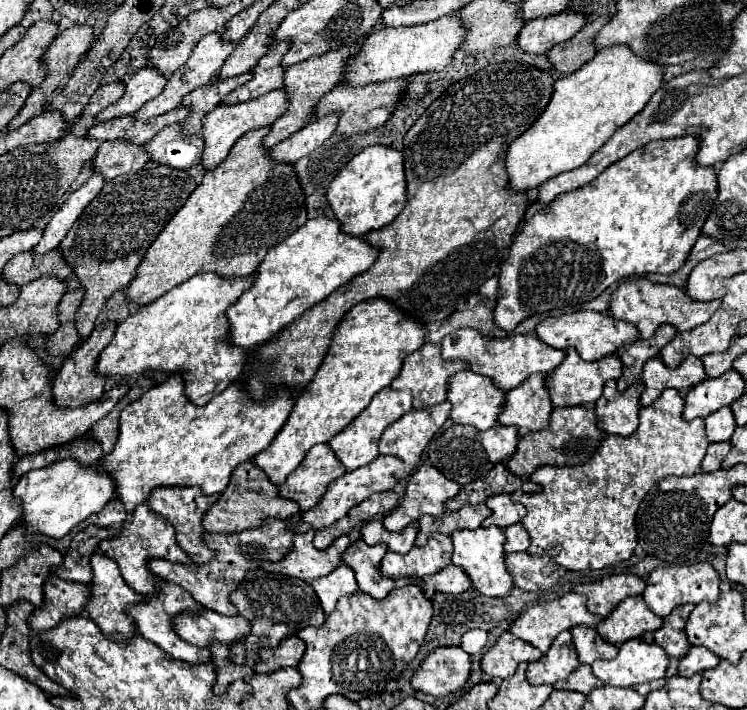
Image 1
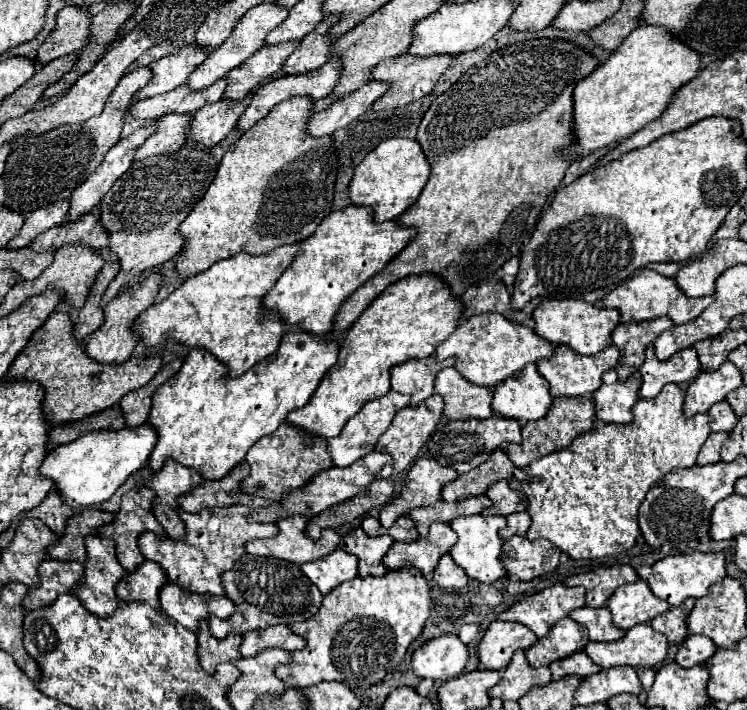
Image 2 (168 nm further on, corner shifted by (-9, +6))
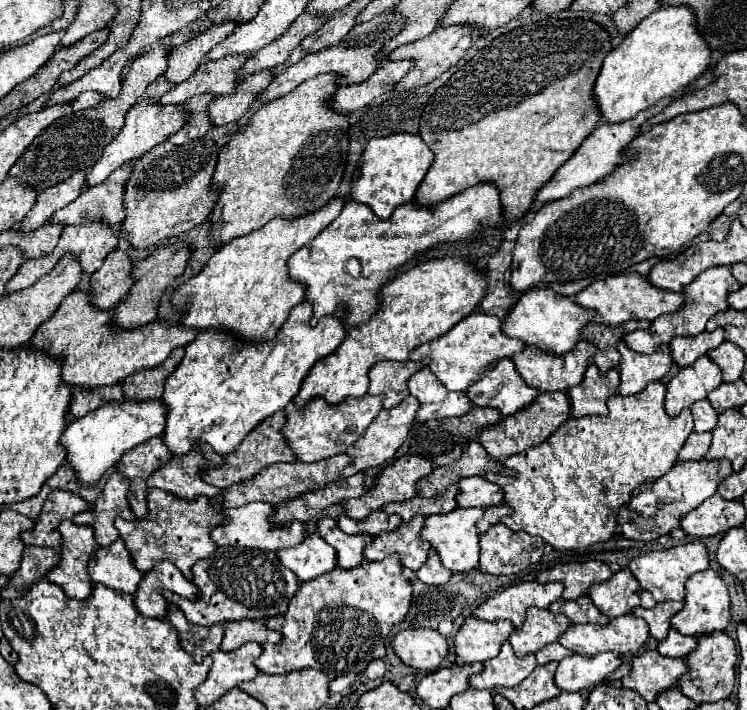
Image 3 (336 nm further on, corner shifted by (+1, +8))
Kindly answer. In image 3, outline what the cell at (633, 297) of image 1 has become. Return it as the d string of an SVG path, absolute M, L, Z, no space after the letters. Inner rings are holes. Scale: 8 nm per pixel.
M636 272L630 274L616 274L608 276L604 280L592 282L588 288L580 290L574 296L574 302L578 306L596 310L596 322L598 324L608 324L608 326L620 326L628 320L654 320L662 314L674 314L682 308L684 304L684 294L682 292L670 292L670 290L660 290L652 286L646 278L642 278Z

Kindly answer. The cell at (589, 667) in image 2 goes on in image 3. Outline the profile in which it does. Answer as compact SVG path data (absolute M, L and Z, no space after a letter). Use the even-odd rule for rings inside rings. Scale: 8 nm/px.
M552 642L550 646L544 646L542 650L538 650L536 654L536 662L538 664L546 664L552 660L562 660L566 656L572 656L572 650L566 650L564 646L560 646L558 642Z

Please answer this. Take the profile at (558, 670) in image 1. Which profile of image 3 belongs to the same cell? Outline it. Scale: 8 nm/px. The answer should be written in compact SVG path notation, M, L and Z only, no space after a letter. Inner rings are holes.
M530 606L530 610L526 610L526 622L510 634L508 642L512 644L516 656L534 654L546 644L556 642L568 624L570 620L564 614L552 614L550 610Z

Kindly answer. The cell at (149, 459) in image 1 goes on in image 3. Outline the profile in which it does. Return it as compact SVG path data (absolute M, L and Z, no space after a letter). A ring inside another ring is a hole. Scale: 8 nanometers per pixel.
M300 302L294 306L276 334L276 340L270 342L242 342L242 338L234 338L234 334L226 334L226 330L200 330L196 340L186 346L186 356L174 374L166 380L164 386L164 404L168 406L164 442L172 454L186 454L198 442L208 442L218 454L230 454L234 446L238 446L244 436L254 430L264 418L286 408L298 390L310 368L324 356L332 354L336 346L346 336L346 326L342 326L342 318L322 318L312 328L312 306L310 302Z

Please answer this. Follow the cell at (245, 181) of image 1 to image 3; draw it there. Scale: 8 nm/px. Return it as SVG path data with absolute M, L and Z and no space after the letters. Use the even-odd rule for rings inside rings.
M322 74L302 82L286 96L262 104L248 120L248 126L244 126L224 146L214 172L214 182L222 184L222 194L212 210L212 242L230 242L232 238L246 236L254 230L260 230L274 216L298 218L322 208L332 196L336 196L346 168L350 132L348 116L334 112L328 106L338 90L338 80L340 78L336 74Z

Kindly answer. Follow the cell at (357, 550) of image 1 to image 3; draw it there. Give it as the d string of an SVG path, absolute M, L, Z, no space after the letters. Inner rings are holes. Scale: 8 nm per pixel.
M320 518L318 520L318 534L336 550L336 562L340 568L356 568L362 562L362 550L370 544L370 540L374 540L368 534L356 534L356 536L348 536L344 534L336 520L332 518Z

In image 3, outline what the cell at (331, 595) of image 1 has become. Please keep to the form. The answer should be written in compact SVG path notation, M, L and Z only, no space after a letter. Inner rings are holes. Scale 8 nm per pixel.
M308 534L298 546L282 548L276 554L278 560L302 582L336 568L336 552L318 534Z

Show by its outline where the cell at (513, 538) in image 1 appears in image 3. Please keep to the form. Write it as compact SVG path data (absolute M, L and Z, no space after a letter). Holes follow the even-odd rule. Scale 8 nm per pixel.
M502 504L502 506L490 506L490 508L486 508L484 510L484 516L482 516L482 520L478 520L476 522L476 526L478 526L478 532L482 534L482 532L486 532L490 526L494 526L496 522L500 522L500 518L502 516L508 516L512 510L506 506L506 504Z

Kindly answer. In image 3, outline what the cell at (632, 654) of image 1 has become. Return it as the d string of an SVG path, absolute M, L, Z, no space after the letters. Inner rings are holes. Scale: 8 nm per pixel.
M626 614L618 620L610 620L606 626L598 624L570 624L566 634L558 642L578 654L594 656L598 652L614 654L636 654L648 638L648 626L642 618Z

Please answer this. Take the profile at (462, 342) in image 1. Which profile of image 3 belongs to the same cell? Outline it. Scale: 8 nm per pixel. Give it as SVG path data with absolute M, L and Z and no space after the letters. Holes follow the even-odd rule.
M472 312L466 320L460 320L454 328L450 328L440 338L434 338L434 340L418 346L416 350L412 350L410 358L418 362L420 358L428 356L430 358L428 368L432 370L432 374L448 390L464 392L466 388L472 386L472 382L482 378L482 374L486 372L486 368L492 362L496 362L500 358L510 358L524 348L524 344L520 340L504 336L500 326L502 326L502 320L496 318L496 316L488 316L484 312Z

